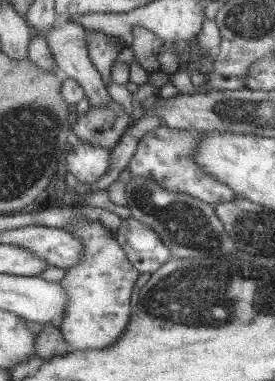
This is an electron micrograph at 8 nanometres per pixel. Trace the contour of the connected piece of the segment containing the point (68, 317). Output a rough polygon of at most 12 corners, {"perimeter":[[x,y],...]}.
{"perimeter":[[100,223],[63,229],[84,255],[58,282],[69,352],[120,337],[139,273]]}

